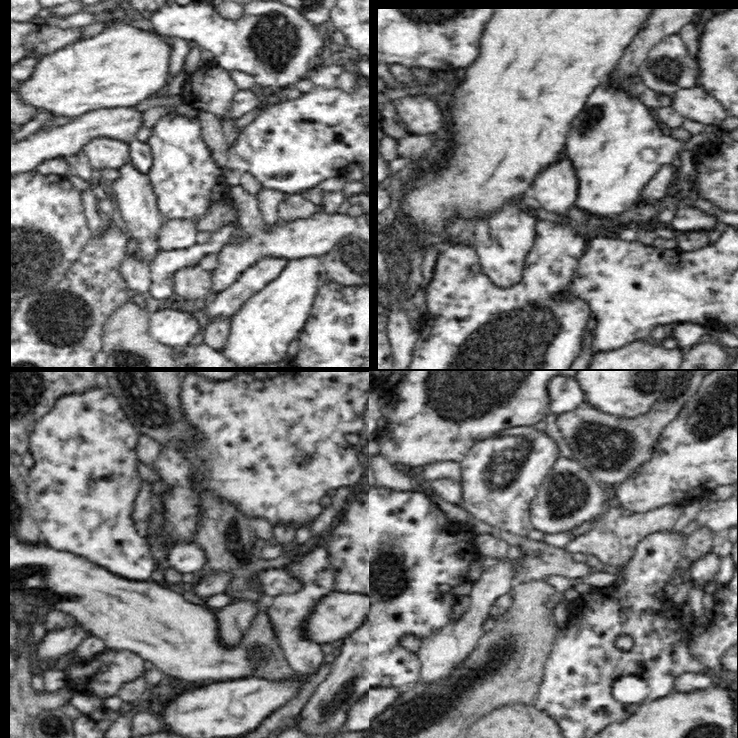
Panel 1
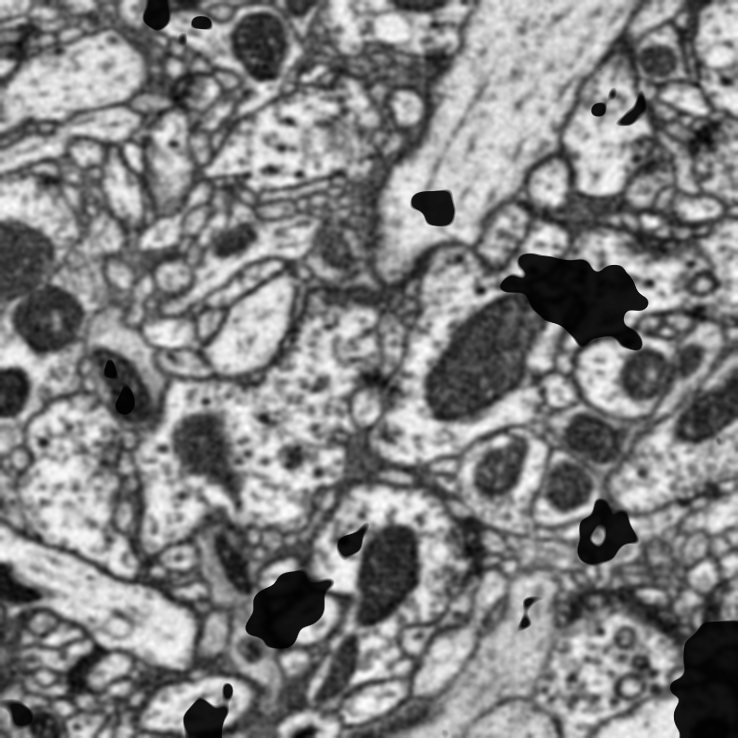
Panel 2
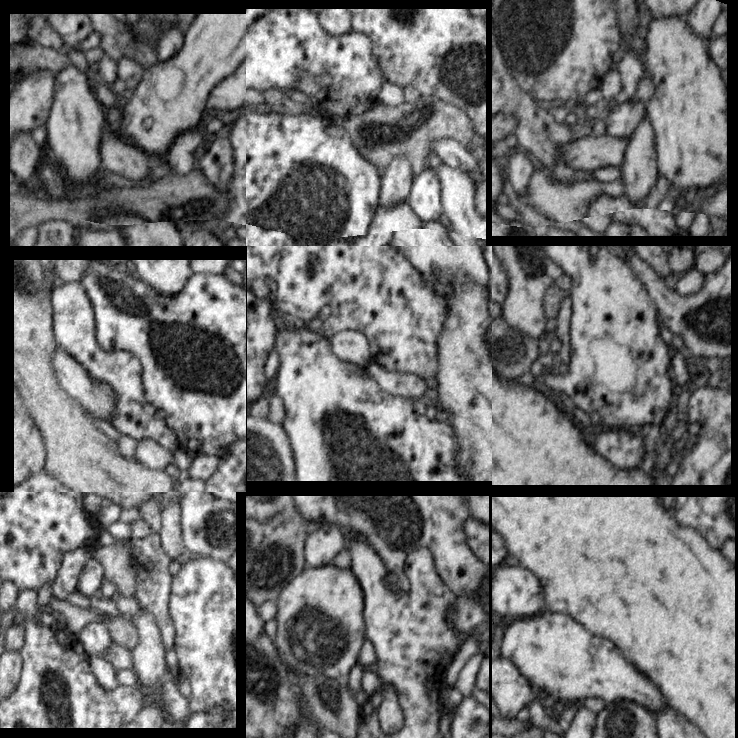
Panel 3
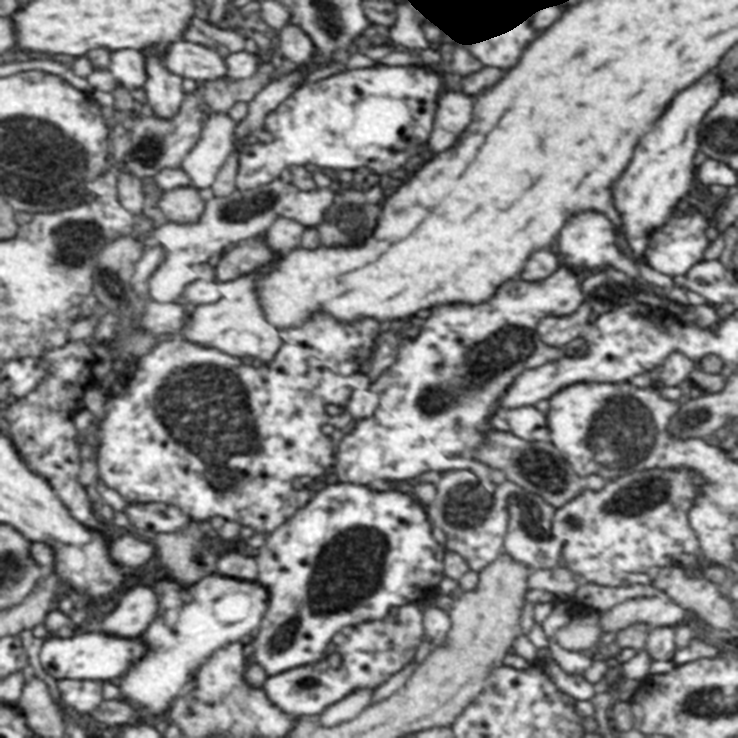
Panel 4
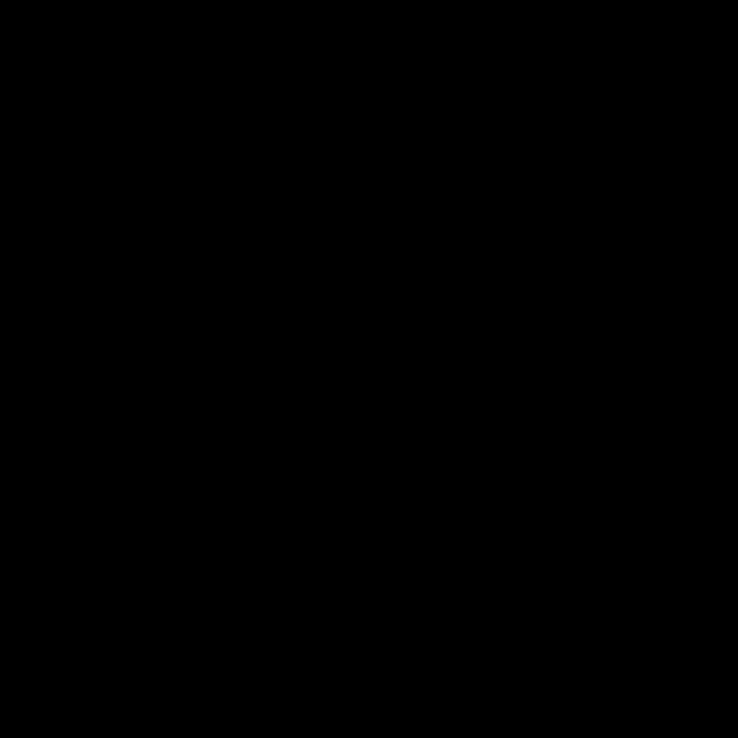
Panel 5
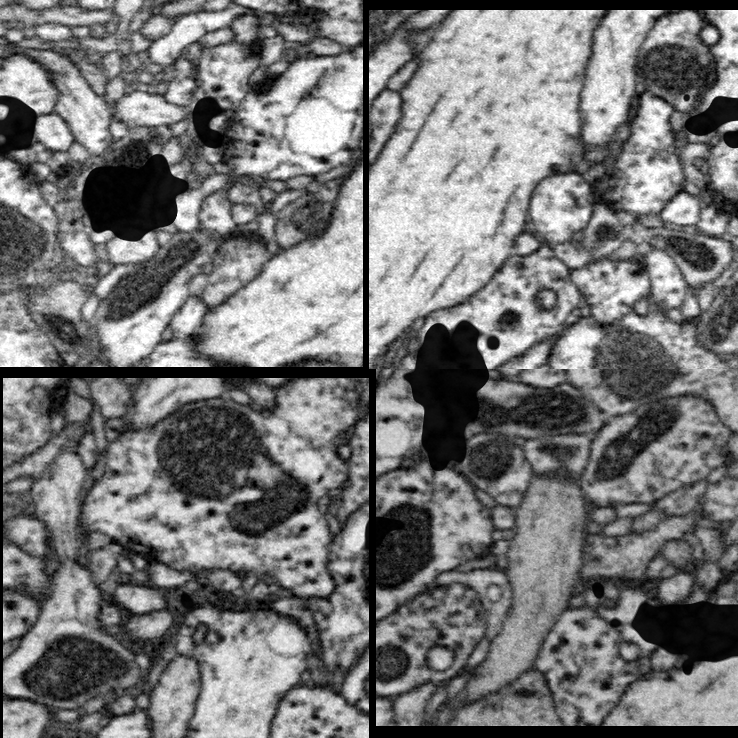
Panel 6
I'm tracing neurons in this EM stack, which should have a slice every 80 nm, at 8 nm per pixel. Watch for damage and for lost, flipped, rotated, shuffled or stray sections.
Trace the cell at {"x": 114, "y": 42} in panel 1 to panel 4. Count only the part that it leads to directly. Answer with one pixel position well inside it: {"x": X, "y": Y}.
{"x": 111, "y": 10}

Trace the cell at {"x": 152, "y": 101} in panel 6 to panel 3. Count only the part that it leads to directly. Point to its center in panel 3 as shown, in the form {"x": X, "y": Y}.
{"x": 637, "y": 172}

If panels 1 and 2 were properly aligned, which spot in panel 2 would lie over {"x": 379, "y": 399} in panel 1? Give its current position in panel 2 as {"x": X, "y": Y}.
{"x": 381, "y": 398}

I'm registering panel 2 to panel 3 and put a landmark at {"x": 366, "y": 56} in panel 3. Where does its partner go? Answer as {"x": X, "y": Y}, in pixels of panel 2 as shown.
{"x": 52, "y": 421}

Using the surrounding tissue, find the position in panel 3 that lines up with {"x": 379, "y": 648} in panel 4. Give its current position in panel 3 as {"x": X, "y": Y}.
{"x": 123, "y": 396}

